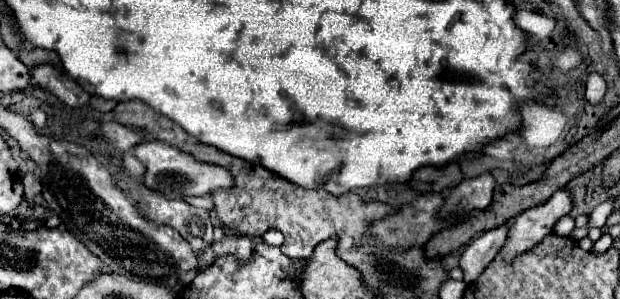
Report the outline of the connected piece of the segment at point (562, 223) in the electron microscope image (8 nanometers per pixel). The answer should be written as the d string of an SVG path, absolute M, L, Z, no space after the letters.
M565 216L561 218L553 228L554 234L558 234L558 236L570 236L572 234L572 230L575 227L575 220L570 216Z

